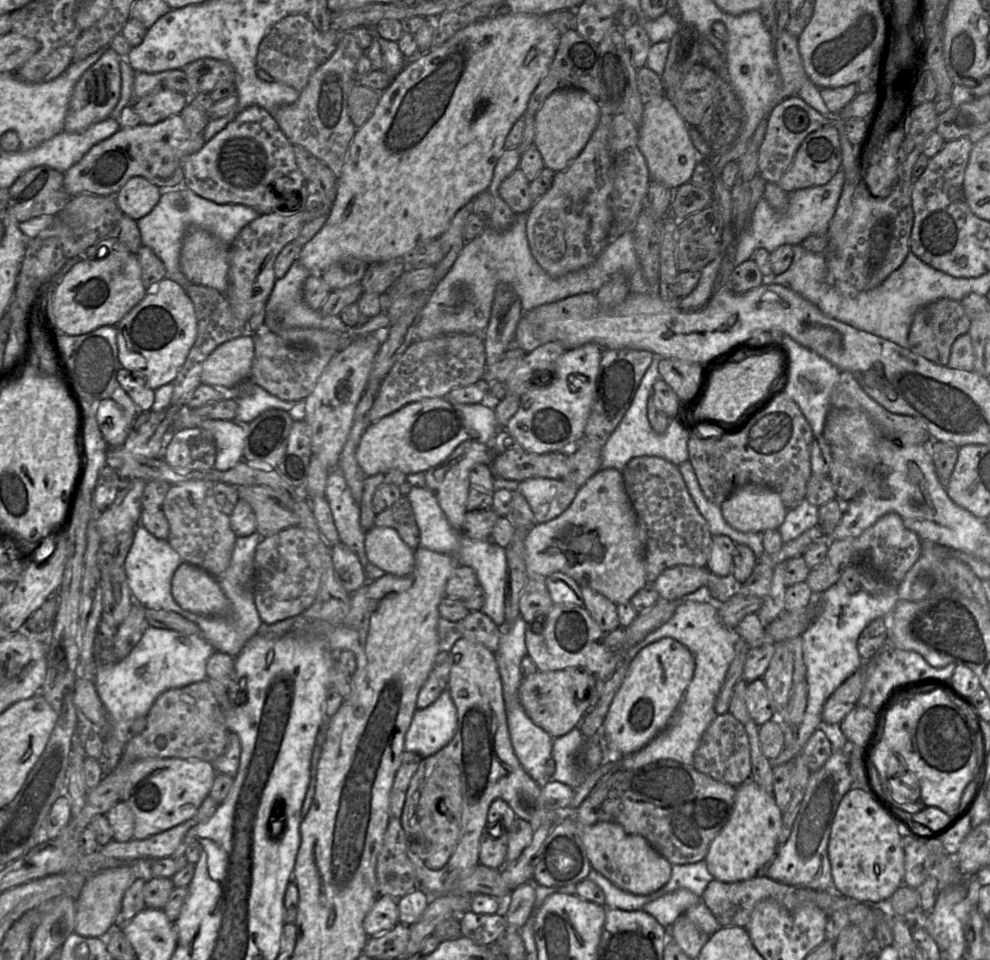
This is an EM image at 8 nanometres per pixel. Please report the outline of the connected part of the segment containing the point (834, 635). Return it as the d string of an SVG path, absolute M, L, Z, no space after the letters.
M839 580L821 594L815 595L820 596L823 610L801 635L808 684L807 705L798 728L797 740L789 747L784 747L777 757L769 759L772 768L793 760L802 752L806 742L822 721L822 709L826 700L848 677L863 666L864 661L857 650L859 635L873 620L891 613L899 601L897 585L894 583L890 583L888 589L876 595L862 589L851 594Z

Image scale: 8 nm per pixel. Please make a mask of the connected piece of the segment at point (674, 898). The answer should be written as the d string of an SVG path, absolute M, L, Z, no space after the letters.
M682 888L645 904L642 910L653 916L664 928L669 928L689 907L700 901L700 897Z

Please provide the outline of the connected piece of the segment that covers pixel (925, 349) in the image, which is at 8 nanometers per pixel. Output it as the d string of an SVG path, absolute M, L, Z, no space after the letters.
M941 298L921 307L914 315L909 334L909 349L929 361L946 366L954 341L962 334L968 333L971 320L967 316L961 302Z

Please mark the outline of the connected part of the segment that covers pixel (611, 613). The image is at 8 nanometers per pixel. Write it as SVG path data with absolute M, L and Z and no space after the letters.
M579 586L584 600L583 607L589 612L600 628L605 633L609 633L620 627L617 604L588 586Z

